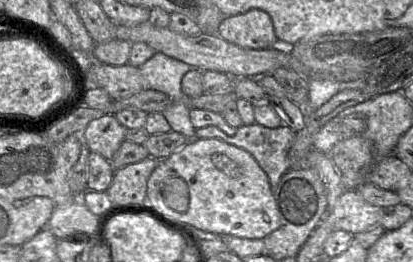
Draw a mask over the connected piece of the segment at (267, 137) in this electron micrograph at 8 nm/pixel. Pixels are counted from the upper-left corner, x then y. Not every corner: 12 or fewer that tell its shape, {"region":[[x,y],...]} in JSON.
{"region":[[254,123],[228,135],[216,126],[195,138],[217,138],[247,151],[268,176],[272,191],[291,169],[295,132],[287,125]]}

